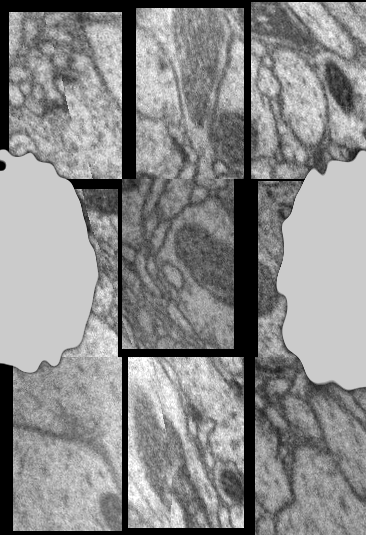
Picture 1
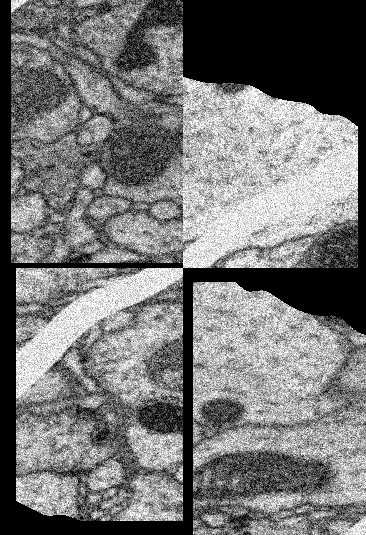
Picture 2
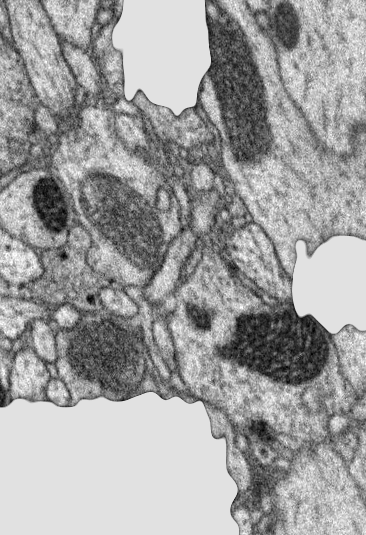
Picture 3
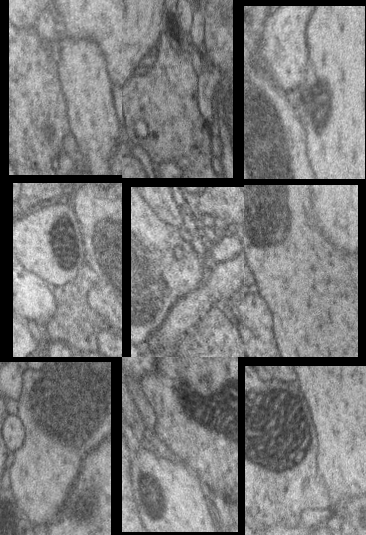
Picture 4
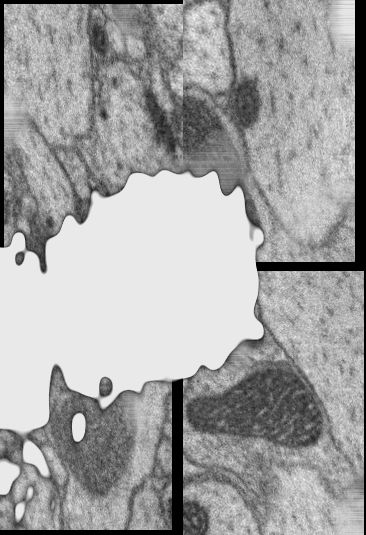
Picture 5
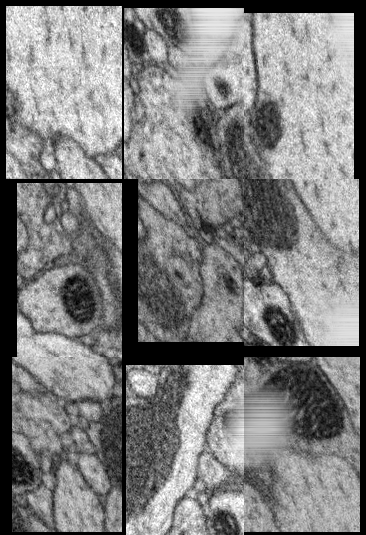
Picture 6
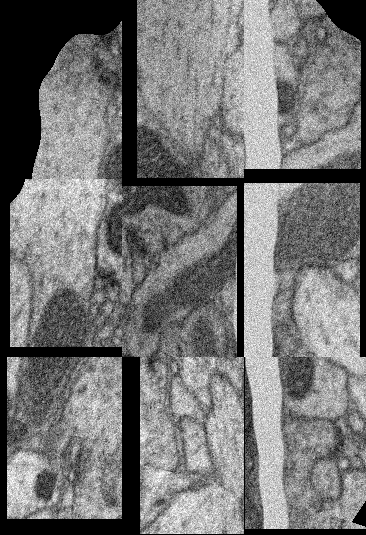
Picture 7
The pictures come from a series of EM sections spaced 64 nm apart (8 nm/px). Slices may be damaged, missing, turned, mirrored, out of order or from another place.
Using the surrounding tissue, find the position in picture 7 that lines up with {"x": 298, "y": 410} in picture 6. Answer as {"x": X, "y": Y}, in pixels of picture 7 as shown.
{"x": 153, "y": 159}

